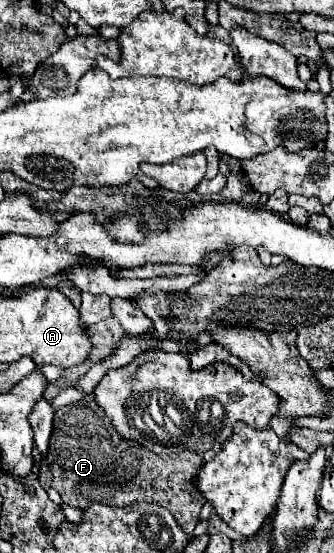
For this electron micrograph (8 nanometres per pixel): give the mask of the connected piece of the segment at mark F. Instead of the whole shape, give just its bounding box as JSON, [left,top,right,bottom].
[46,396,206,534]

